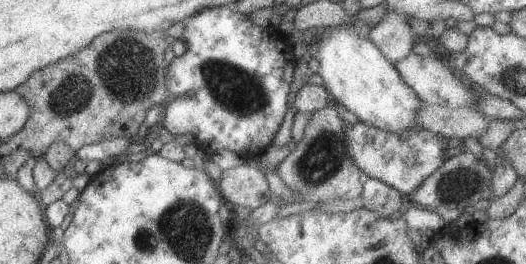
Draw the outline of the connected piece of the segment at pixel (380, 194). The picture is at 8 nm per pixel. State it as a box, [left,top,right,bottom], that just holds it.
[360,177,401,218]

